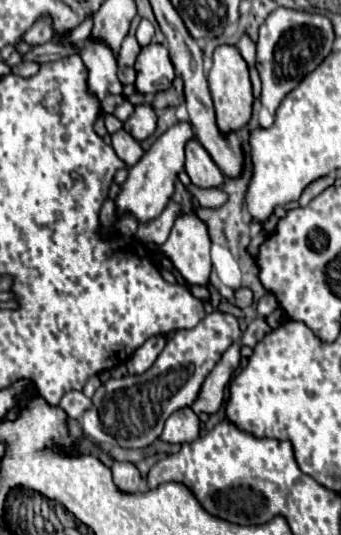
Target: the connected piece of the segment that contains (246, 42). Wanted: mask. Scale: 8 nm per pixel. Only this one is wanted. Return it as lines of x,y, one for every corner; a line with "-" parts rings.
241,38
239,44
237,44
243,60
249,64
249,68
255,66
255,44
251,42
251,38

